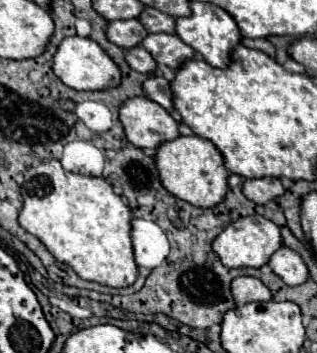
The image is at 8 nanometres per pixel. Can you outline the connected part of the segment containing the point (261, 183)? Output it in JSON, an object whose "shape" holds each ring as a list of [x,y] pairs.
{"shape":[[[266,177],[266,179],[246,179],[242,185],[244,195],[258,203],[258,205],[266,205],[270,201],[278,201],[280,197],[284,197],[286,189],[278,179]]]}

